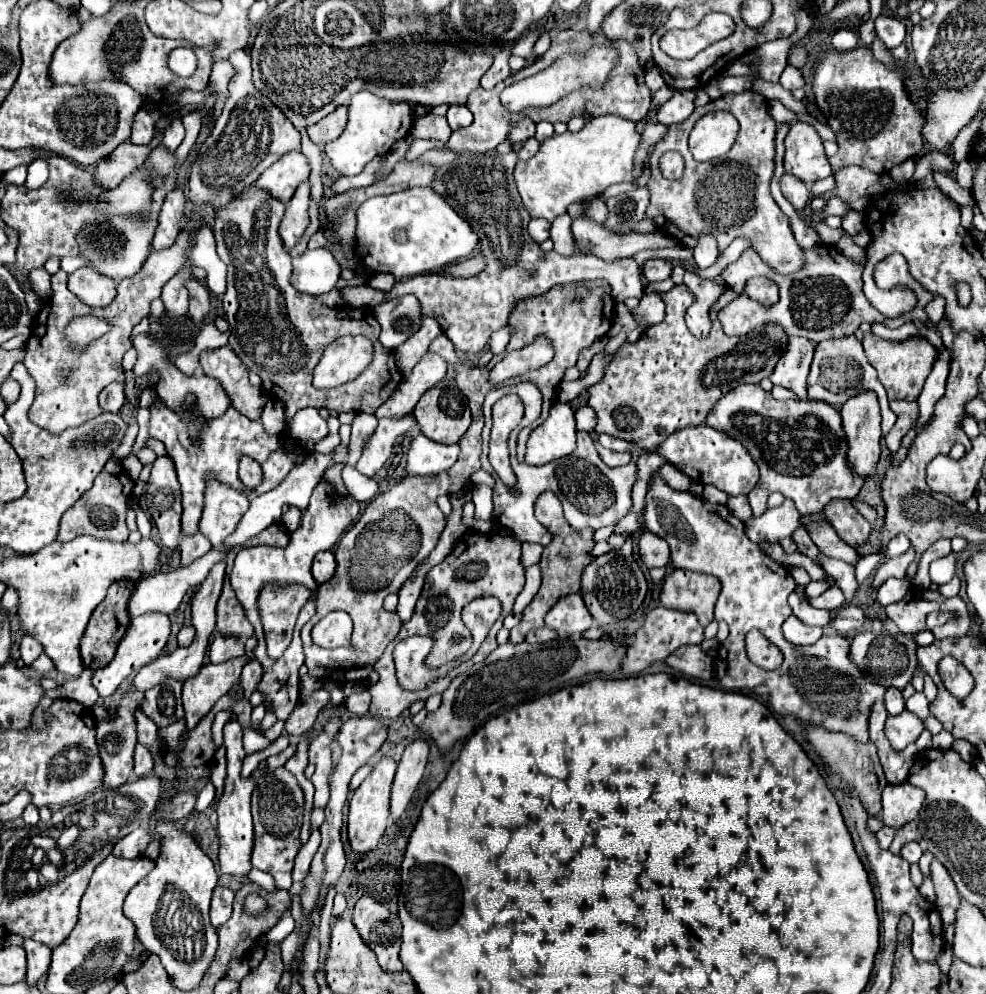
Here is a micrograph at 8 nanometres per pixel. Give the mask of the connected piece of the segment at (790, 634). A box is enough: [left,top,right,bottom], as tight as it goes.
[783,615,823,645]

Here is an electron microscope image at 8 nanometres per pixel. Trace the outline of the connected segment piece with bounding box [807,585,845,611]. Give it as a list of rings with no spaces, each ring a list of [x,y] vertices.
[[[835,585],[835,587],[827,589],[821,597],[817,597],[817,599],[807,599],[807,601],[809,601],[811,605],[819,607],[819,609],[835,611],[835,609],[839,609],[839,607],[843,607],[843,605],[845,605],[845,595],[843,595],[843,591]]]

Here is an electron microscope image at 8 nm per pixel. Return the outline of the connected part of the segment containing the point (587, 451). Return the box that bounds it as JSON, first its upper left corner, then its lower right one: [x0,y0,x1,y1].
[493,431,637,545]

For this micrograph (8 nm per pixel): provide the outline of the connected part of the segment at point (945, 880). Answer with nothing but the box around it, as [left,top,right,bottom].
[931,859,961,923]

